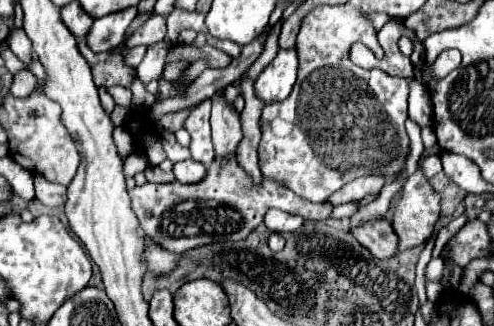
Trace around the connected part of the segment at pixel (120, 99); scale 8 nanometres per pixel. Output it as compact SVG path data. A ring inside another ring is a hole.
M108 87L106 91L108 91L108 93L114 97L116 105L130 107L130 99L132 99L132 93L130 93L130 89L122 89L122 87Z

